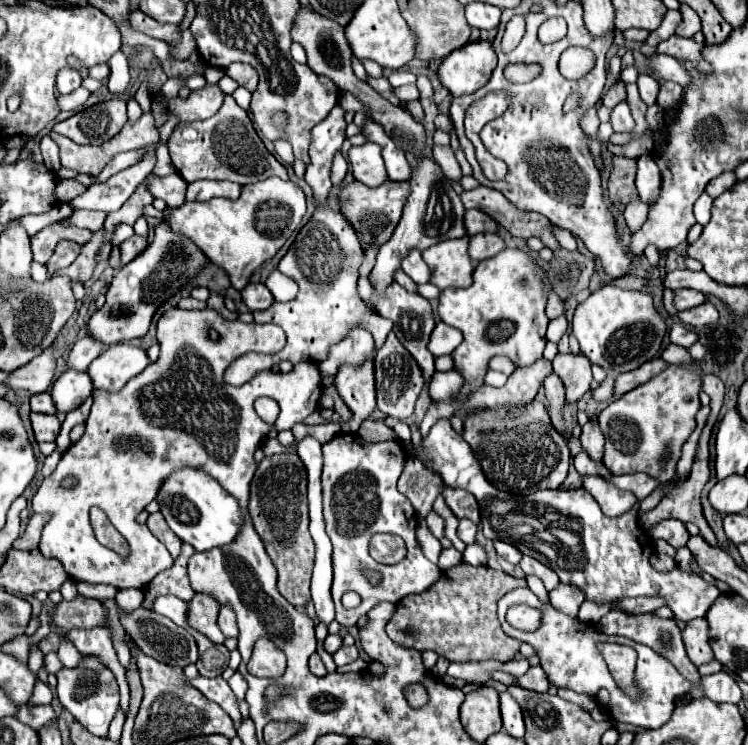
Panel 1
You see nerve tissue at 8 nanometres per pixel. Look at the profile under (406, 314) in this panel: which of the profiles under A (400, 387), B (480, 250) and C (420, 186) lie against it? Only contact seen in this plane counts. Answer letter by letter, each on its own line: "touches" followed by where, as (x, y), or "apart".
A: touches (410, 354)
B: apart
C: touches (374, 288)

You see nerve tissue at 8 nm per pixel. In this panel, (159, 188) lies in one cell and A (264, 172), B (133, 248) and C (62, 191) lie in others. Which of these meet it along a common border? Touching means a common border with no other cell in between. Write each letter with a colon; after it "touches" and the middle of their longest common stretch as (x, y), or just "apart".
A: touches (181, 176)
B: apart
C: apart

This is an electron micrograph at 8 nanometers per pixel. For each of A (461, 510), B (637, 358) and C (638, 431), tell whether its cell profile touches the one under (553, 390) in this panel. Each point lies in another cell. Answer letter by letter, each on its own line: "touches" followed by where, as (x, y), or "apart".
A: apart
B: apart
C: apart

